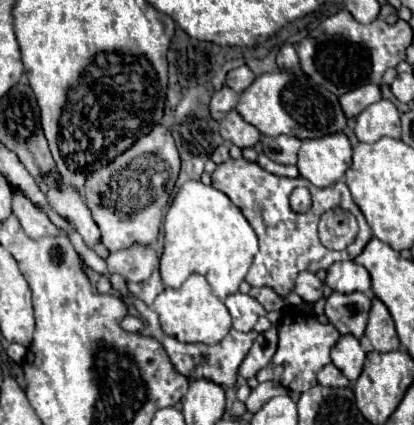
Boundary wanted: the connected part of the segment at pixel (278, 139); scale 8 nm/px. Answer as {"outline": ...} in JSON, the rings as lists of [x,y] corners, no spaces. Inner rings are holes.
{"outline":[[[263,136],[263,152],[267,158],[279,164],[295,164],[297,162],[297,152],[301,148],[301,140],[293,136]]]}

